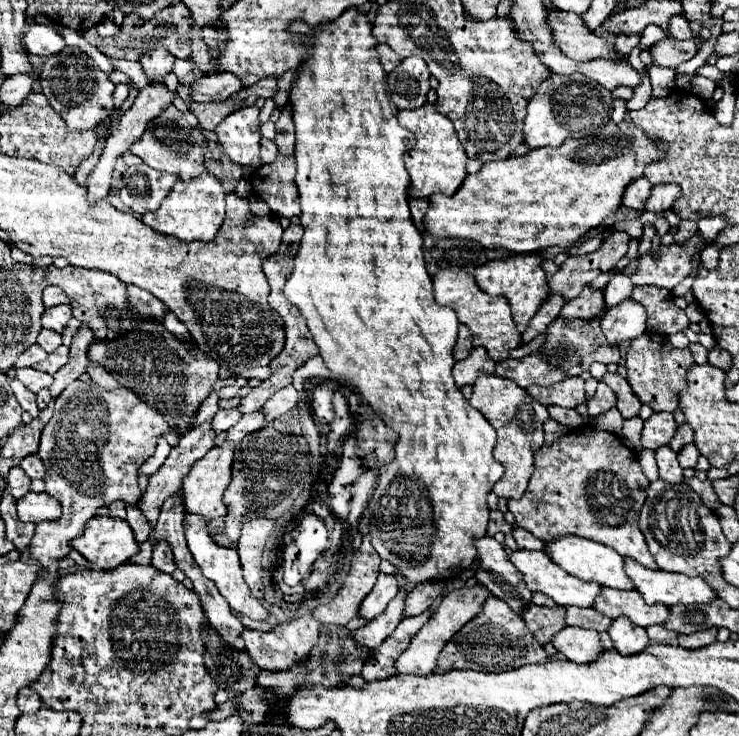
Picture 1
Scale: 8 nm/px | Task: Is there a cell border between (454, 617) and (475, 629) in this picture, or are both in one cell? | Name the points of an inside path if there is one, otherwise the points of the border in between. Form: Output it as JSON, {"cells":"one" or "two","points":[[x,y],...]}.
{"cells":"two","points":[[434,674],[439,653],[441,653],[443,647],[471,619],[478,617],[482,613],[483,605],[490,597],[490,594]]}

